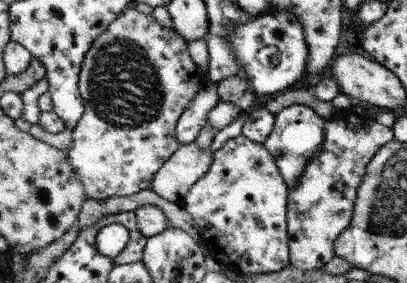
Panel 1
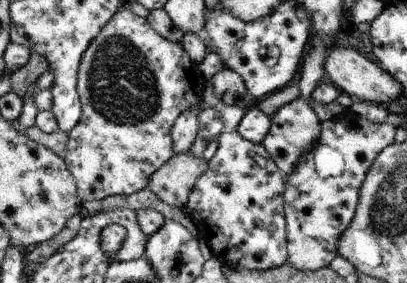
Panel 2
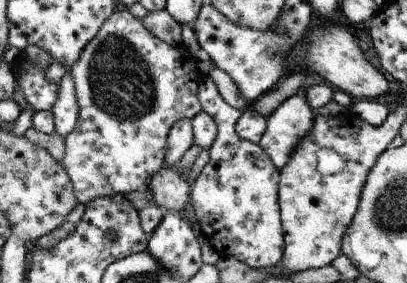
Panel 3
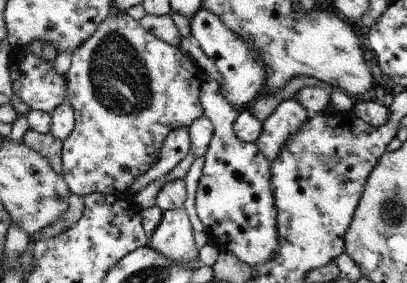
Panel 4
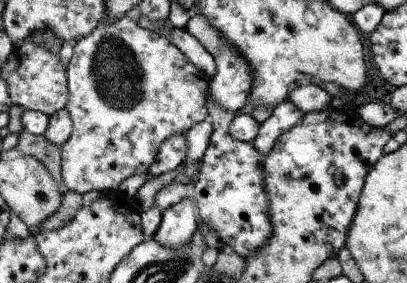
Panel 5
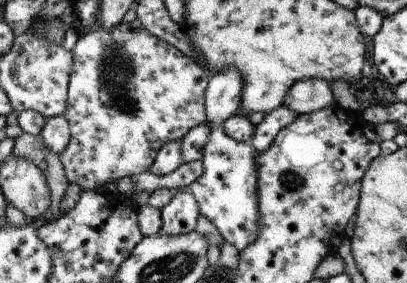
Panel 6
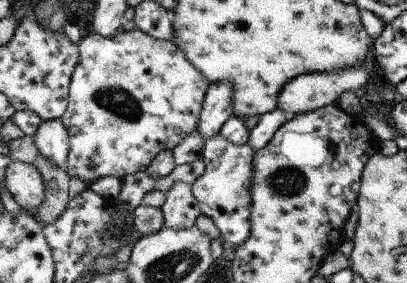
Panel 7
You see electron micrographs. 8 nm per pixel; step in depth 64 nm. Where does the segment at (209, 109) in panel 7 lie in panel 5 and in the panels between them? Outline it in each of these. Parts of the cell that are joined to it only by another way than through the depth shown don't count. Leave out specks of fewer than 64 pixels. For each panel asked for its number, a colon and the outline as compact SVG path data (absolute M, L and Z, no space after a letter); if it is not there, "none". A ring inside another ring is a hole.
5: M193 14L185 26L185 32L191 34L213 58L215 62L215 74L209 80L209 98L211 102L215 102L219 108L229 110L229 112L239 112L245 104L247 104L247 94L251 90L251 66L243 60L243 56L237 52L237 48L233 48L201 14Z
6: M225 66L223 70L211 76L211 84L205 94L205 108L207 108L205 124L209 126L209 130L235 116L235 110L241 108L243 88L245 80L239 68L235 66Z

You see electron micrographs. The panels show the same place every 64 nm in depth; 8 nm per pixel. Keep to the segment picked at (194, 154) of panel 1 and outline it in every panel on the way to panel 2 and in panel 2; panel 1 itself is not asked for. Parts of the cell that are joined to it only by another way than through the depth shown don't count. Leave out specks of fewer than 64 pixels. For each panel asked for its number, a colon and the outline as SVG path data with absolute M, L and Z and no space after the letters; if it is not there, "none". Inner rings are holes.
2: M181 152L169 158L149 180L147 190L159 196L169 206L185 208L189 192L195 186L195 180L207 170L207 160L191 152Z

